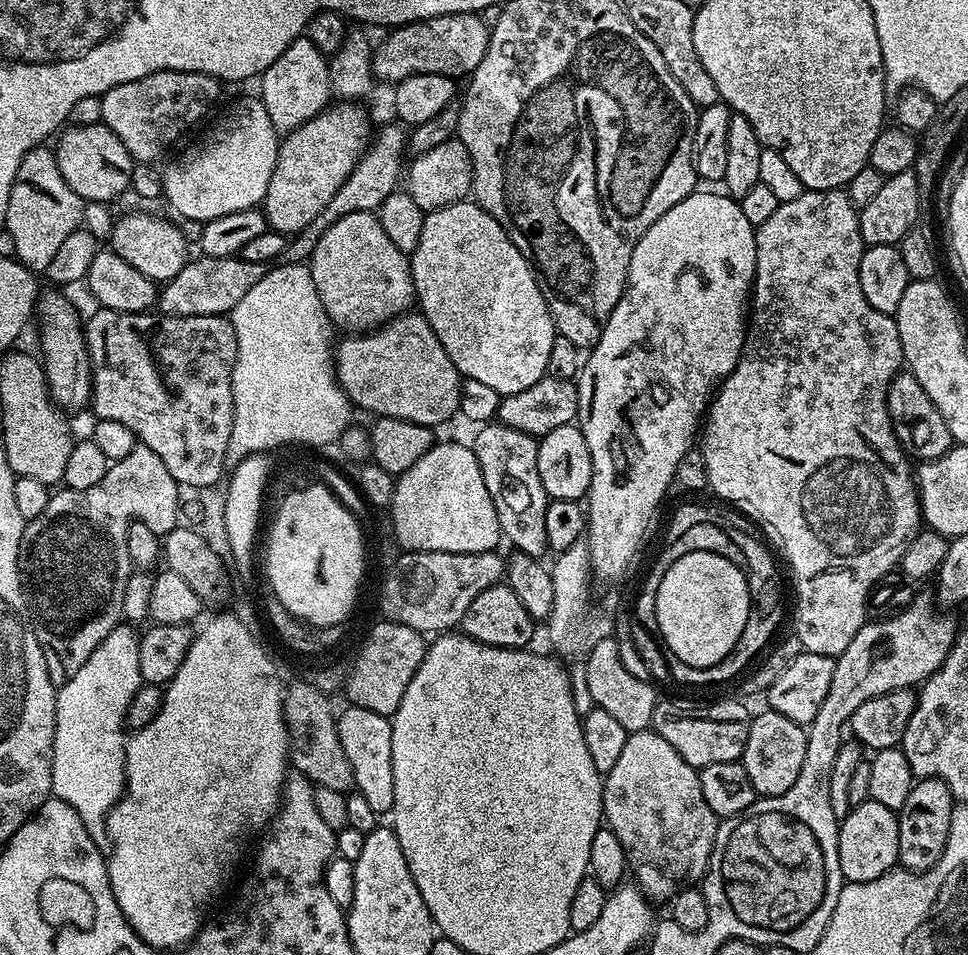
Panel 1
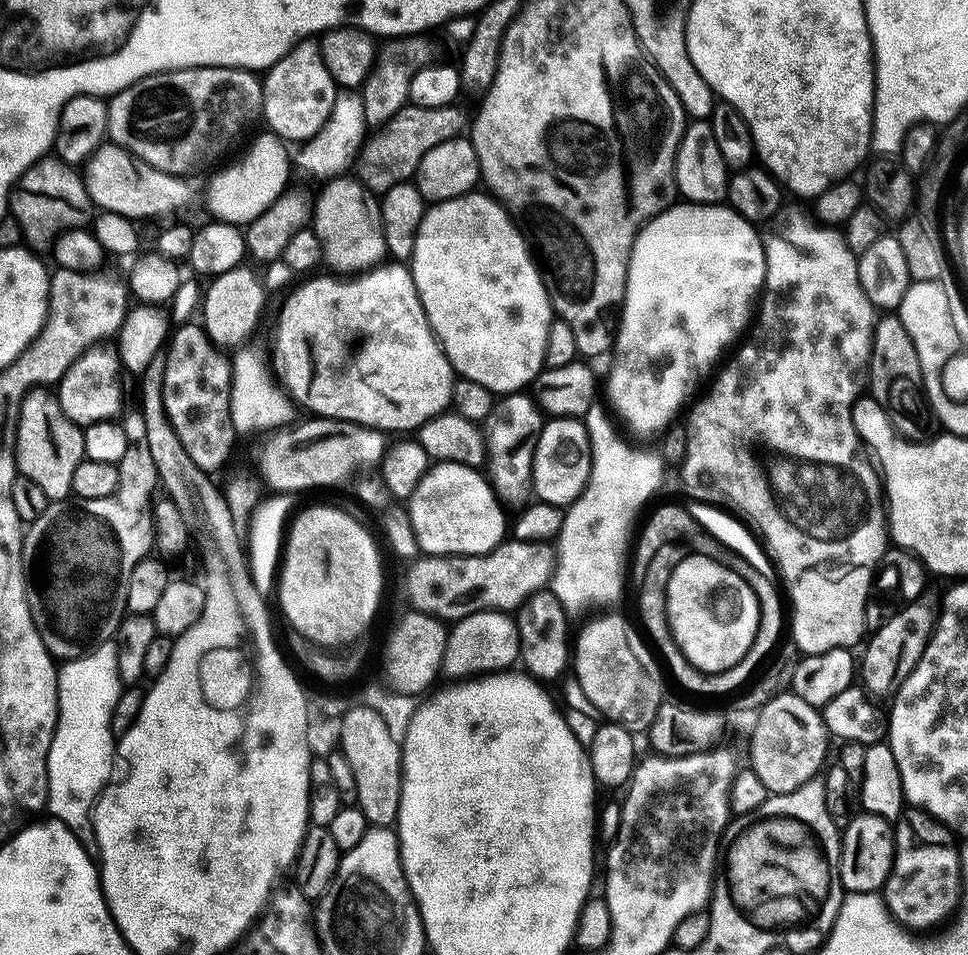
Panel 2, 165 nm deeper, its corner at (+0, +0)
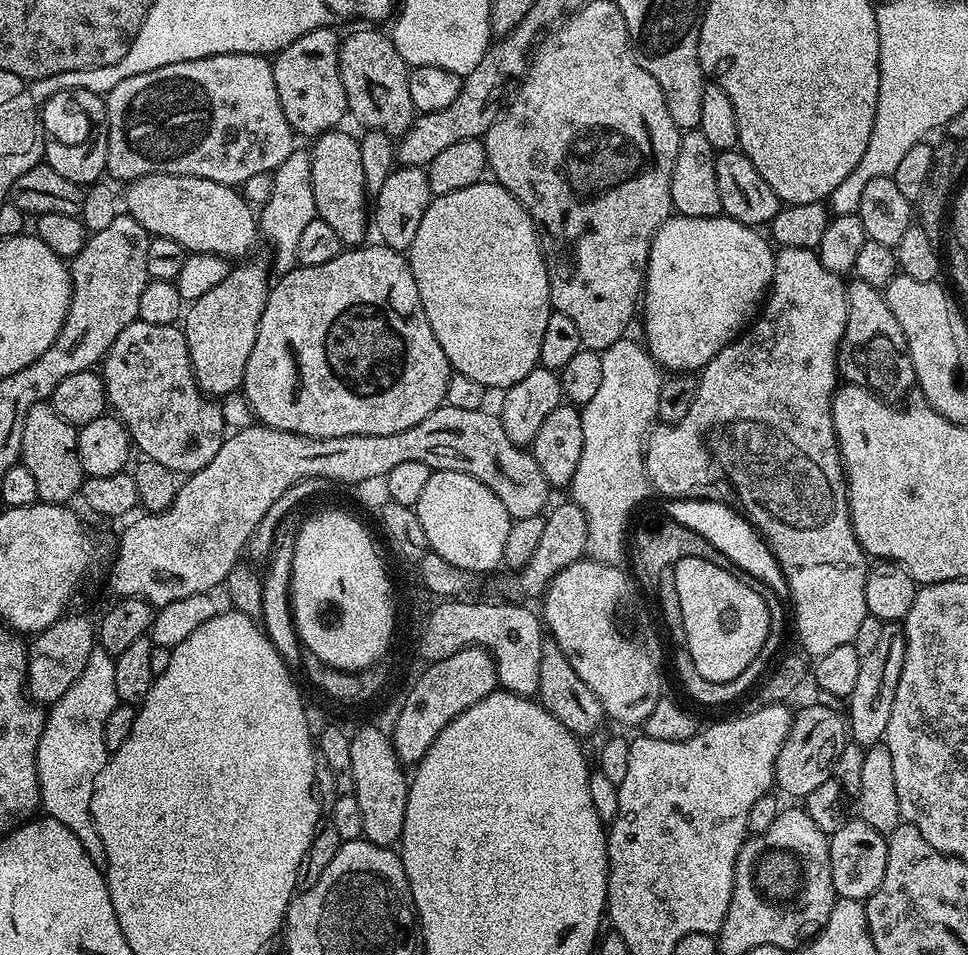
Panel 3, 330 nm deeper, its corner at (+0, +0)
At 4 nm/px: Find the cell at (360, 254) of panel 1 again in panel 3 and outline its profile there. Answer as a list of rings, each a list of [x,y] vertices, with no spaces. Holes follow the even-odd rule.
[[[340,131],[323,132],[321,136],[317,136],[311,141],[310,182],[314,186],[314,206],[319,220],[326,222],[334,229],[334,234],[338,234],[341,245],[360,246],[365,243],[364,231],[370,228],[370,197],[364,188],[362,178],[362,150],[357,137],[354,138],[350,133]]]

